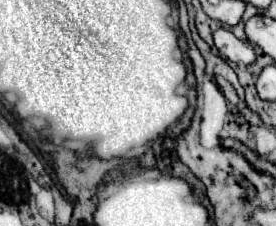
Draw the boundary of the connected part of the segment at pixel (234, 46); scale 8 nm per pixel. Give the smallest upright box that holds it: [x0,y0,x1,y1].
[213,28,255,66]

